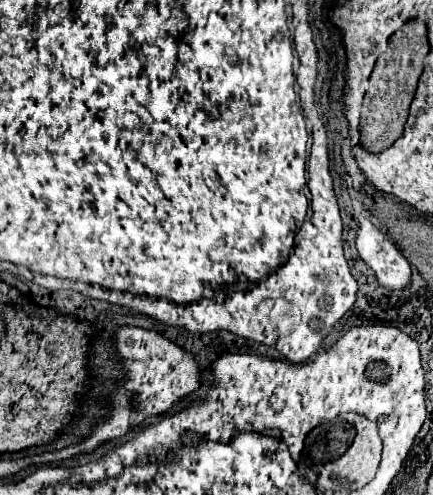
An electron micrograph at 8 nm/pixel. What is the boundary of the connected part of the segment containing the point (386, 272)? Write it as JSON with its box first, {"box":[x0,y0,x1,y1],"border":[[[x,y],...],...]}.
{"box":[355,218,411,290],"border":[[[367,218],[359,222],[355,248],[359,258],[373,270],[385,290],[405,290],[411,286],[411,266],[397,246],[377,230]]]}

